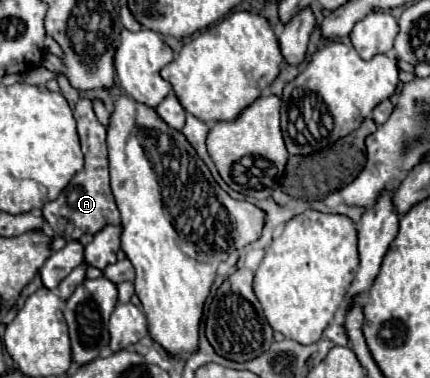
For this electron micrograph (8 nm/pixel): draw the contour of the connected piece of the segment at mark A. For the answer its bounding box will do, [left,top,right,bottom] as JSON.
[42,100,120,240]

